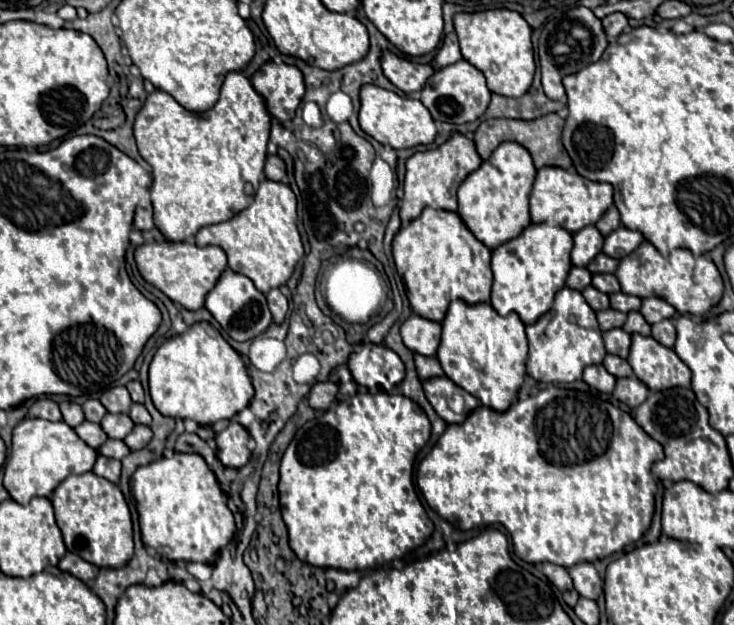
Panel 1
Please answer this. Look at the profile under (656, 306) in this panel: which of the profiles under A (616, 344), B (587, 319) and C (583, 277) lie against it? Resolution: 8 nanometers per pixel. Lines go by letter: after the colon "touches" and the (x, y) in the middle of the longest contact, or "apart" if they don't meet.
A: apart
B: apart
C: apart

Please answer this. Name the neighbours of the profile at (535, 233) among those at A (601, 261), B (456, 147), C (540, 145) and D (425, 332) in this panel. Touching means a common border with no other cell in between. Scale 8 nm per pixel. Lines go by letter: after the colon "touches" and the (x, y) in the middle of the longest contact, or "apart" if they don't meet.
A: apart
B: apart
C: apart
D: apart

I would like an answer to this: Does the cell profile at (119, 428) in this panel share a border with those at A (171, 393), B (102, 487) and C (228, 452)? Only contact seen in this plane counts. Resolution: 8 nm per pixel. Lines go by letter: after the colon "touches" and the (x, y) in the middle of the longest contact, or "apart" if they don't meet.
A: apart
B: apart
C: apart

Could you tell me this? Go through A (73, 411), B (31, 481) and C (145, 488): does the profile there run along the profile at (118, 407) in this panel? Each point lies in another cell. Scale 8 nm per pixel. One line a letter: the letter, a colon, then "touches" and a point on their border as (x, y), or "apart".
A: apart
B: apart
C: apart

